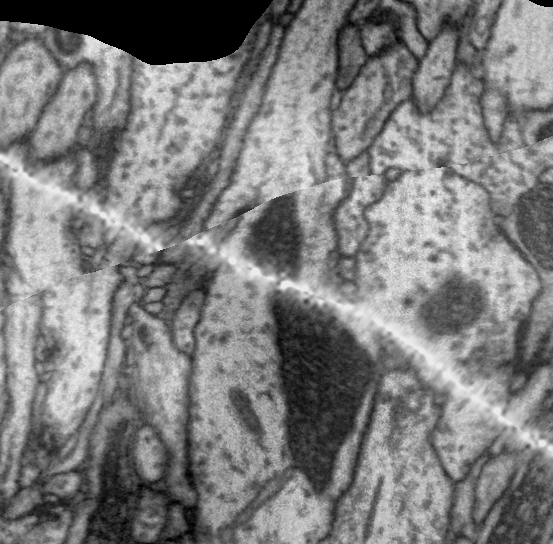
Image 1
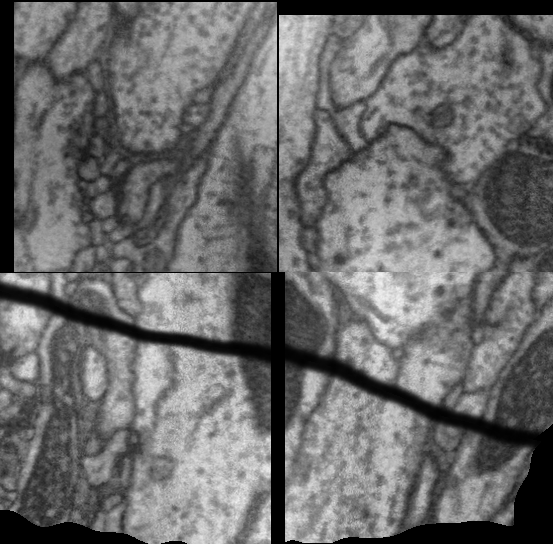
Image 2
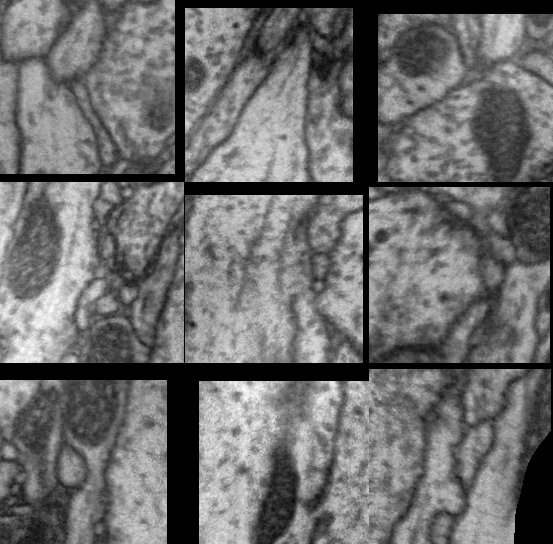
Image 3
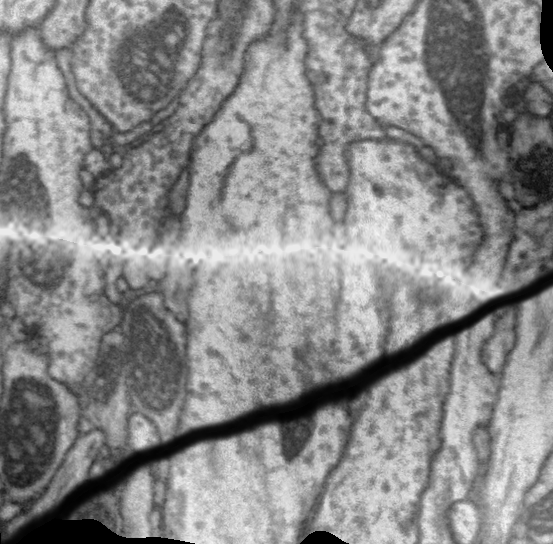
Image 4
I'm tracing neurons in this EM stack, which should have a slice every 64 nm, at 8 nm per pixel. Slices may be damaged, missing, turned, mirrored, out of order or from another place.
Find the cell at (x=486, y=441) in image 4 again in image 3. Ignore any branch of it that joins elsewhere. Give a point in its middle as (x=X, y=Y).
(x=440, y=534)

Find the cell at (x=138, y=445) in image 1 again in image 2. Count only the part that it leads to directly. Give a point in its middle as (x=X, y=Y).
(x=95, y=384)

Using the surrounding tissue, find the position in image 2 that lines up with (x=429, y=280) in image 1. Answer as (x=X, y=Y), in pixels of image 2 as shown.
(x=385, y=256)

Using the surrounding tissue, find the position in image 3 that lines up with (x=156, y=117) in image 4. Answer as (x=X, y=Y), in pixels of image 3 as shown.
(x=162, y=144)

